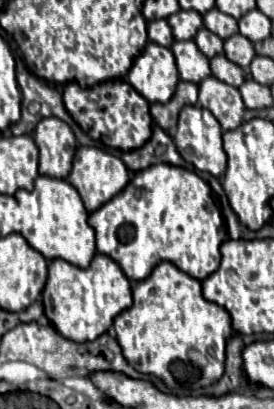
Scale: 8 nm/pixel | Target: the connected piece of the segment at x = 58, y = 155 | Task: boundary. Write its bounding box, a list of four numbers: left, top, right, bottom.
[34,117,76,179]

